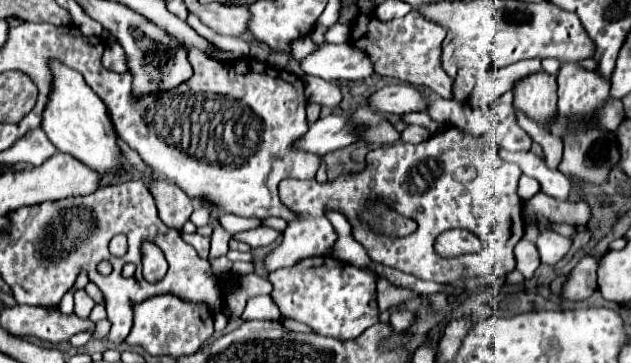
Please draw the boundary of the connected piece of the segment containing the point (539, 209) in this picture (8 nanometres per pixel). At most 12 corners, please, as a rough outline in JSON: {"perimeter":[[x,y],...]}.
{"perimeter":[[544,193],[524,213],[576,227],[594,219],[586,201],[558,201]]}

